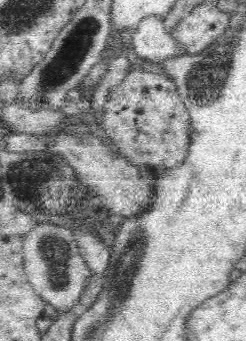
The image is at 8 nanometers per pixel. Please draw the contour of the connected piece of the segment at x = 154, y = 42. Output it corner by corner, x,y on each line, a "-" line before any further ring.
148,18
139,26
138,32
132,35
130,64
126,68
126,75
134,71
160,69
160,64
188,54
187,45
166,35
162,24
164,21

